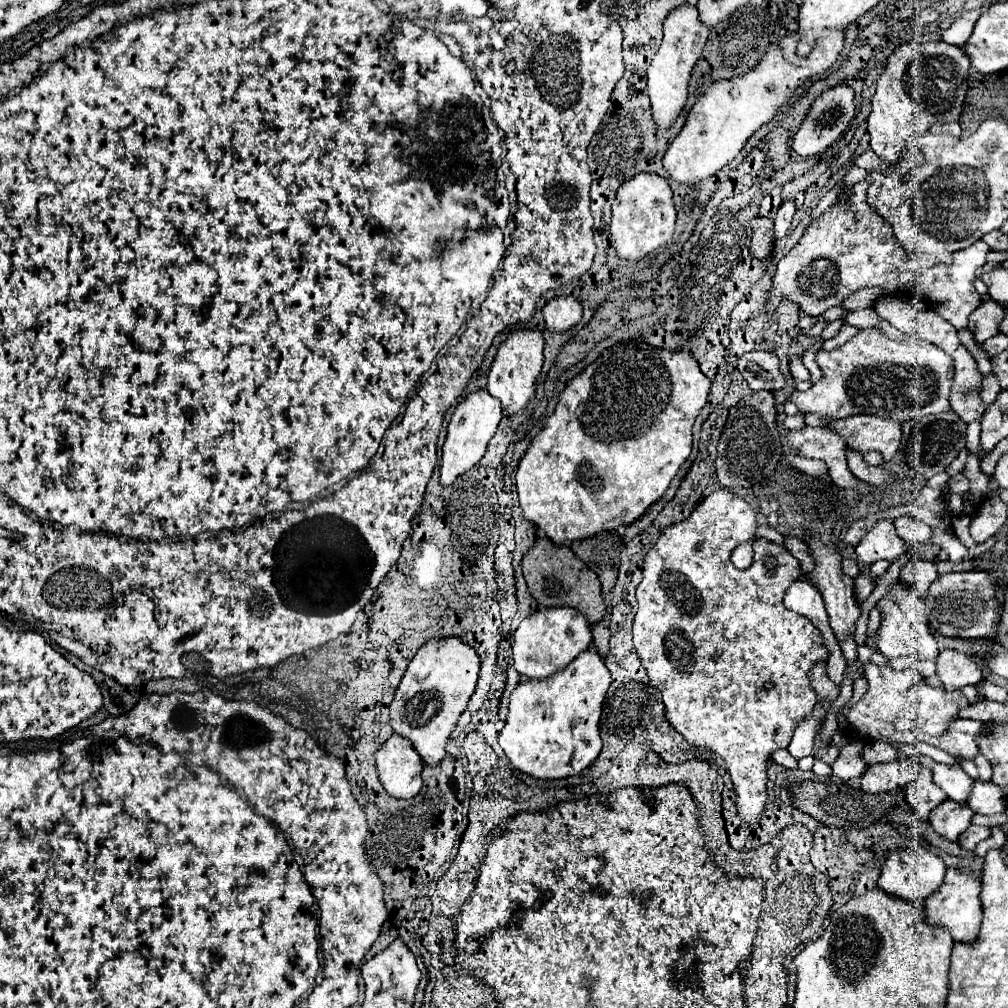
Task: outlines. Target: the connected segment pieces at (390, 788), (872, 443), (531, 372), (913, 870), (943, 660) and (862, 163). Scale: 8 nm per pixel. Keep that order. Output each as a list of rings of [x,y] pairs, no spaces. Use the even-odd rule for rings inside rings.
[[[392,734],[376,752],[376,770],[384,790],[394,798],[414,798],[422,788],[422,758],[412,744]]]
[[[868,414],[848,416],[844,420],[834,419],[830,429],[838,432],[858,452],[878,450],[884,456],[884,462],[890,462],[896,456],[902,440],[900,422]]]
[[[516,330],[510,332],[508,338],[502,342],[494,364],[488,374],[488,386],[486,390],[502,402],[502,410],[506,416],[516,416],[520,414],[536,396],[536,382],[542,372],[542,348],[544,340],[540,332],[534,330]]]
[[[900,848],[900,850],[892,850],[886,858],[886,862],[882,864],[882,874],[878,880],[878,886],[886,892],[890,892],[892,896],[900,896],[904,900],[914,902],[916,906],[924,908],[924,900],[938,890],[938,886],[944,882],[944,874],[946,874],[946,864],[940,856],[936,856],[932,850],[928,848]]]
[[[942,650],[936,660],[936,672],[946,690],[958,690],[966,684],[978,684],[984,676],[972,656],[958,650]]]
[[[872,150],[864,152],[862,156],[858,156],[854,164],[856,164],[856,166],[860,166],[860,168],[864,168],[864,170],[872,170],[872,168],[884,168],[884,172],[888,172],[888,168],[892,168],[892,164],[890,164],[890,162],[880,160],[880,156],[876,156]]]

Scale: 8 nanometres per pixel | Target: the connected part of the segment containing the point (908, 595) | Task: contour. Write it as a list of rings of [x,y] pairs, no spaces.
[[[896,584],[880,602],[878,608],[882,612],[882,626],[878,630],[878,650],[890,660],[890,658],[904,658],[914,656],[918,662],[922,660],[936,660],[938,656],[938,642],[932,636],[926,616],[922,612],[924,602],[912,594],[904,584]]]

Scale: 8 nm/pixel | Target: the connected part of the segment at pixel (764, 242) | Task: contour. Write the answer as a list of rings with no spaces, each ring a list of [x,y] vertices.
[[[754,218],[752,222],[752,242],[750,242],[750,252],[754,258],[764,260],[772,252],[774,244],[774,222],[768,218]]]

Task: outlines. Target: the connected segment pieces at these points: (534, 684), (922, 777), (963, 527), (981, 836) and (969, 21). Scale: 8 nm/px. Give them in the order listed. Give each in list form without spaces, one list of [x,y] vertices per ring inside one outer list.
[[[594,648],[578,654],[564,670],[556,672],[554,676],[548,676],[544,680],[520,682],[510,696],[506,726],[500,732],[500,746],[506,752],[512,766],[538,780],[560,780],[586,770],[602,750],[600,716],[608,686],[610,672],[602,656]]]
[[[922,768],[916,780],[912,780],[906,786],[906,798],[912,804],[912,808],[920,814],[920,818],[928,820],[930,812],[948,798],[934,782],[932,782],[932,772],[928,768]]]
[[[958,514],[958,516],[952,518],[952,526],[954,526],[954,530],[956,530],[958,540],[962,540],[962,544],[964,544],[966,548],[974,548],[976,542],[974,542],[972,536],[968,534],[968,524],[970,524],[970,518],[968,518],[966,514]]]
[[[968,826],[968,830],[960,836],[960,846],[964,846],[966,850],[974,850],[978,846],[978,842],[988,840],[990,838],[990,828],[984,826]]]
[[[970,10],[964,12],[960,18],[956,18],[956,22],[942,34],[942,40],[948,44],[956,44],[956,46],[964,46],[972,34],[972,28],[976,24],[976,20],[980,18],[980,10]]]

